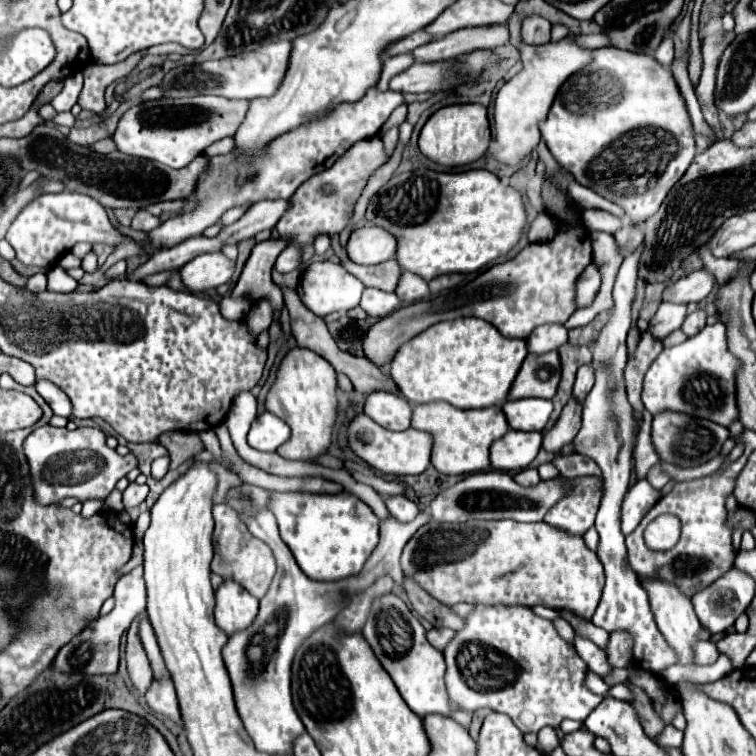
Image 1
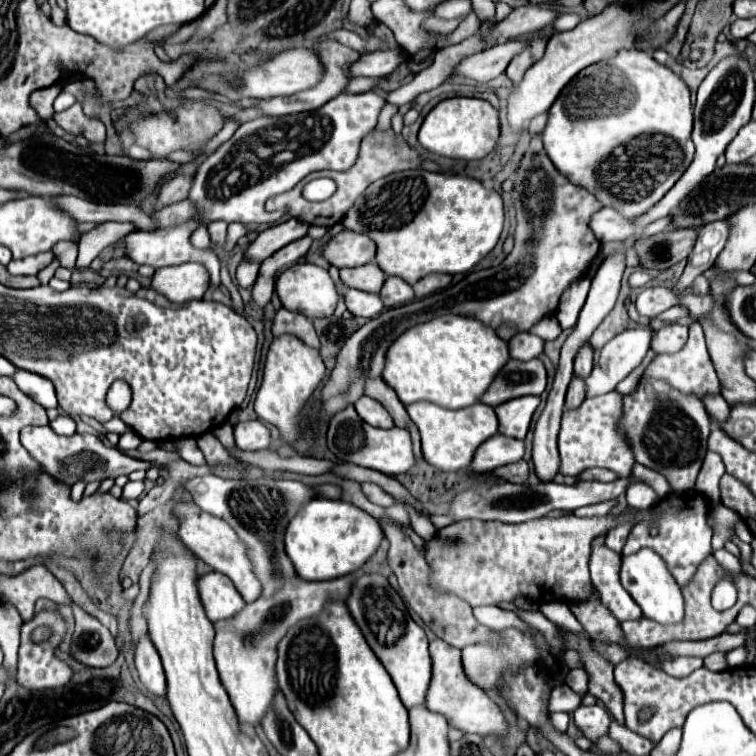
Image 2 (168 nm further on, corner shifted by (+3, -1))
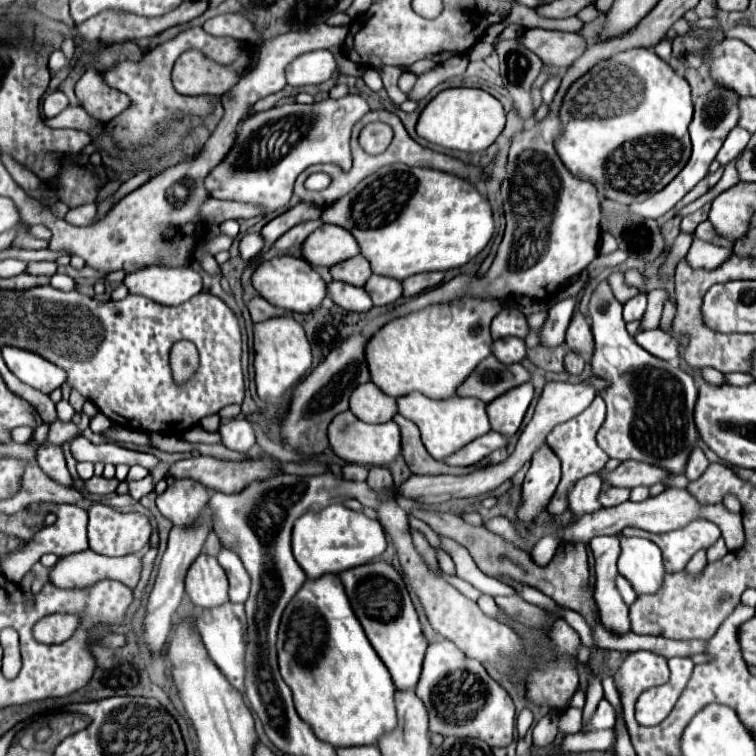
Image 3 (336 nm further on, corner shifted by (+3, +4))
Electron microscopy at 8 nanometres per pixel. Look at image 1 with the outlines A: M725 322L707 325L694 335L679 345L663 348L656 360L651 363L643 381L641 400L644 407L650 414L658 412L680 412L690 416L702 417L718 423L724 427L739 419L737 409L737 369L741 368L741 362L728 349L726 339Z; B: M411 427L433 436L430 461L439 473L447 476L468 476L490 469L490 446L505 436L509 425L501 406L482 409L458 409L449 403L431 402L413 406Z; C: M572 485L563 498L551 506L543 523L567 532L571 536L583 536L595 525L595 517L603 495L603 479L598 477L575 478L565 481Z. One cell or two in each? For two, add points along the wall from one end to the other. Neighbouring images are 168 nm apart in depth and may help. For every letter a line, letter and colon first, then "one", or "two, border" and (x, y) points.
A: one
B: one
C: one

